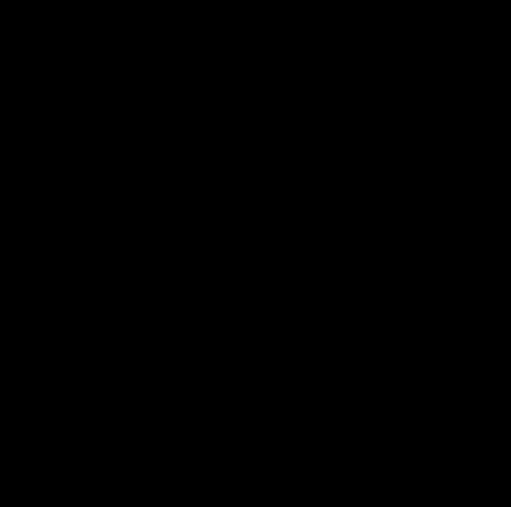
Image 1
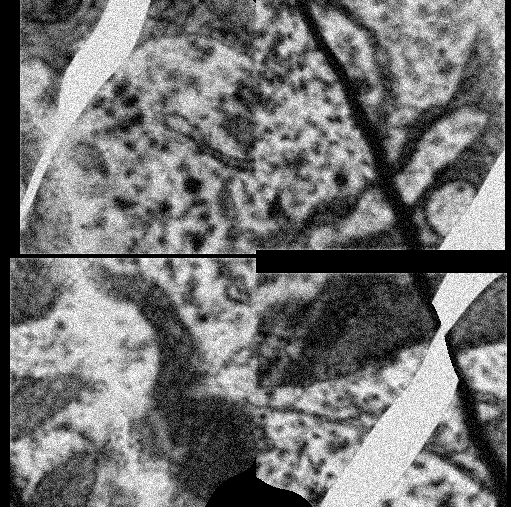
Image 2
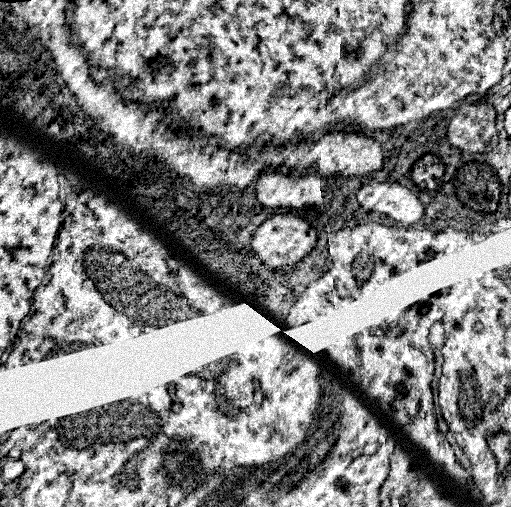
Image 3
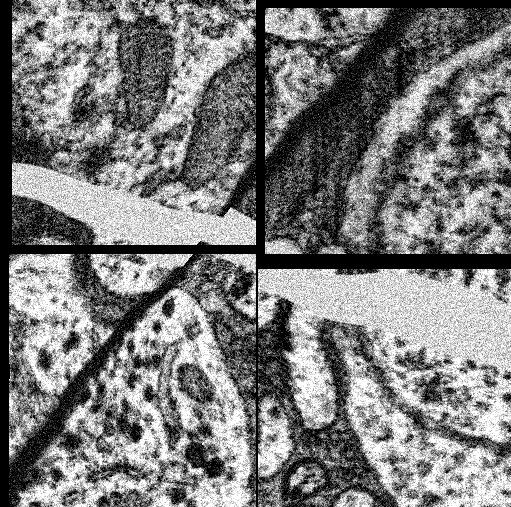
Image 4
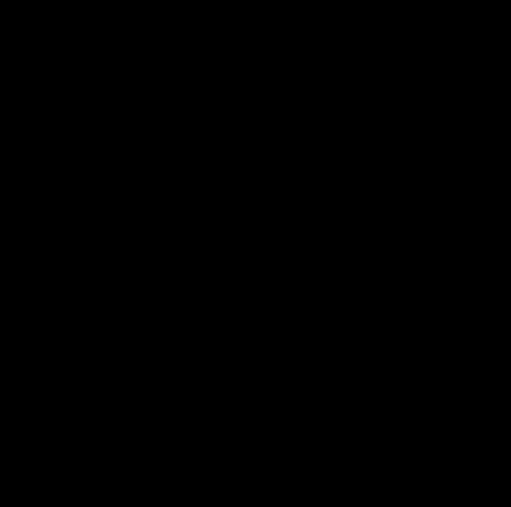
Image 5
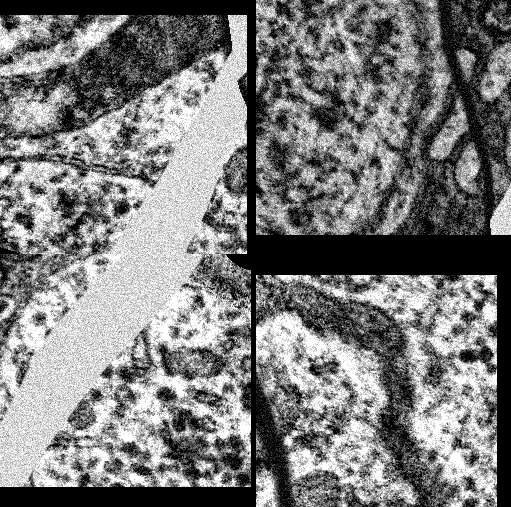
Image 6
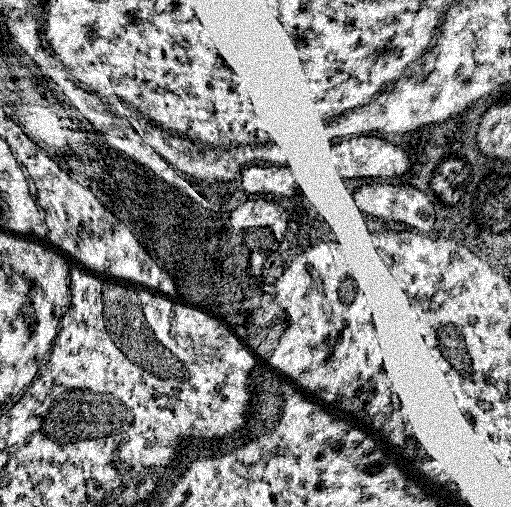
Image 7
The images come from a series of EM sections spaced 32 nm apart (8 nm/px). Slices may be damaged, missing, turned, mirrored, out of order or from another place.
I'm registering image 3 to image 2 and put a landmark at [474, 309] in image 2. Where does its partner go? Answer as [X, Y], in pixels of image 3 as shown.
[221, 263]

